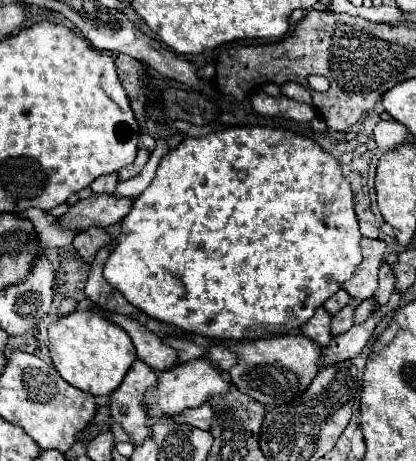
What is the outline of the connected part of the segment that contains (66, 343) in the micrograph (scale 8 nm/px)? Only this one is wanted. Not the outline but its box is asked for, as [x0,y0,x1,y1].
[48,310,136,396]

